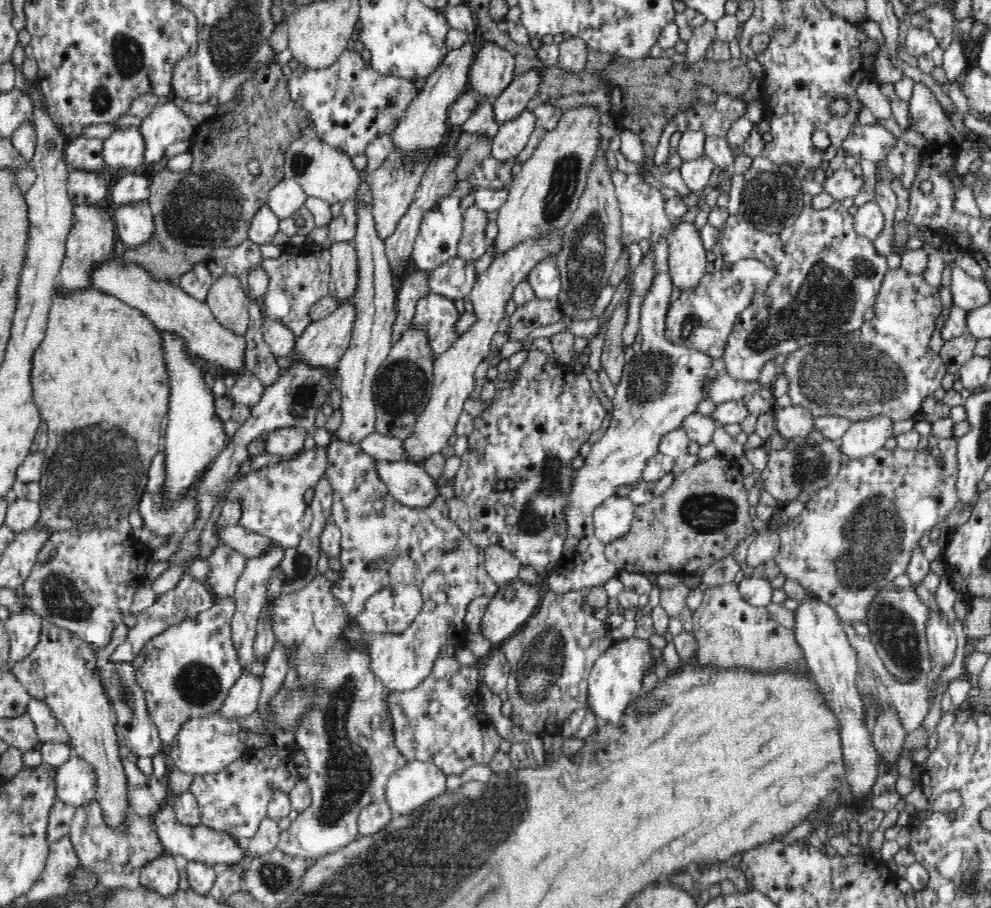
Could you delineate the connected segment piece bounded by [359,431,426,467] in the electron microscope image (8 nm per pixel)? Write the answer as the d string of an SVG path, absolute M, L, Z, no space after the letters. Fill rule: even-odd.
M374 431L372 434L359 444L365 453L370 454L374 458L384 461L404 461L414 462L424 467L426 460L411 460L404 451L403 443L400 439L384 436Z

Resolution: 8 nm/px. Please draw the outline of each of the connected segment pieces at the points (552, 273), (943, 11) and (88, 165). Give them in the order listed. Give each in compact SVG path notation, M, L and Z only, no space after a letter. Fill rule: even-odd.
M544 257L529 272L528 283L540 300L554 300L560 294L561 280L556 262L554 257Z
M932 5L924 12L916 12L909 20L910 26L928 30L935 38L940 49L944 52L954 44L953 33L955 29L955 16L952 8L941 8Z
M70 138L64 150L66 163L73 170L100 172L105 168L104 141L100 138Z

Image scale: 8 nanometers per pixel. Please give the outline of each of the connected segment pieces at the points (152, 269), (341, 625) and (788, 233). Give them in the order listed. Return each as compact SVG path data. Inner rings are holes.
M278 64L260 67L255 74L239 86L235 95L234 108L214 117L214 122L220 124L218 138L216 126L208 130L206 146L212 150L200 152L200 138L193 136L189 139L188 152L193 155L192 166L180 172L172 172L167 168L157 171L150 182L150 196L146 202L154 217L154 232L152 236L140 246L130 248L126 245L120 263L136 263L142 265L150 276L156 280L171 281L178 284L180 277L195 264L204 260L216 248L235 247L242 245L248 239L249 224L253 216L266 204L268 192L272 190L284 177L286 152L293 140L300 138L299 127L303 125L307 132L311 132L313 125L296 107L287 90L287 80ZM256 158L260 163L261 174L254 178L246 168L250 159Z
M318 572L304 588L300 588L298 591L292 592L289 595L276 596L271 603L267 604L265 611L261 614L264 615L264 619L268 621L272 619L273 626L271 628L273 628L273 634L275 634L274 644L278 643L278 645L282 647L282 651L284 651L284 655L286 655L286 663L288 663L288 668L293 668L295 670L295 674L298 678L298 681L300 681L300 685L302 685L302 687L314 687L312 692L315 692L315 699L312 700L312 708L308 708L307 711L303 713L303 716L300 716L298 724L294 724L294 726L292 726L292 731L294 731L294 740L296 744L300 746L300 749L306 756L308 760L308 766L310 768L308 777L305 779L311 790L311 803L309 806L310 816L314 816L316 820L326 820L326 822L291 822L289 829L287 831L281 832L279 843L277 844L277 848L287 855L298 857L300 859L308 859L311 862L316 861L320 857L326 856L328 853L333 853L338 849L344 848L348 843L355 841L359 837L359 832L357 829L358 823L356 820L360 814L360 809L372 803L386 801L385 786L389 776L396 772L396 770L404 768L404 765L407 763L404 755L397 750L395 740L393 740L391 711L387 706L387 700L392 694L392 691L389 691L388 688L384 686L384 683L377 678L377 676L374 674L374 671L369 667L371 659L368 655L367 640L361 639L360 643L352 643L352 640L344 639L345 629L360 629L360 632L363 634L363 636L366 636L368 633L402 633L413 624L412 622L414 622L416 616L420 614L423 604L423 596L420 594L420 589L416 587L416 585L399 583L398 585L394 585L392 587L382 588L382 590L379 590L376 592L376 594L370 596L366 602L364 602L364 610L362 610L362 612L358 612L356 616L351 616L343 610L343 604L341 604L339 600L333 596L333 584L334 583L332 583L326 577L326 575Z
M834 200L825 209L804 205L794 225L772 235L754 228L754 225L738 214L730 215L719 229L717 241L714 254L716 258L726 260L726 264L731 260L728 259L728 244L748 242L748 250L744 250L742 246L732 250L736 254L734 258L742 256L756 259L774 270L774 278L768 282L764 295L757 297L750 306L740 312L727 338L721 358L727 373L734 380L758 380L762 366L778 354L790 354L803 346L858 330L865 322L862 319L864 312L874 306L880 293L882 279L889 269L886 256L882 256L875 249L873 241L855 231L852 216L839 200Z

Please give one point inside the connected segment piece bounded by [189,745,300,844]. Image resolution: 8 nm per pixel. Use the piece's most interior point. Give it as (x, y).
(234, 801)

